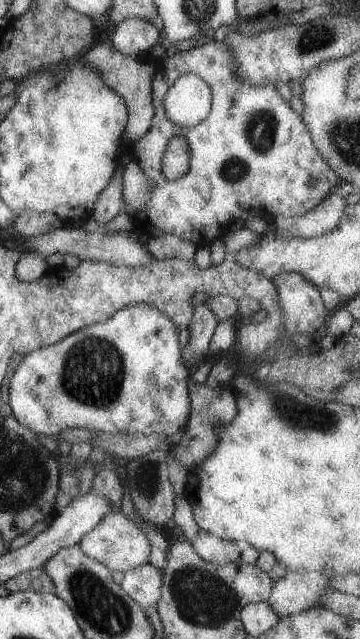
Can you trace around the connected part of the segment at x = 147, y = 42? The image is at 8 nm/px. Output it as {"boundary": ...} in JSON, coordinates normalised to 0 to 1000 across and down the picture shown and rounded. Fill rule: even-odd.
{"boundary":[[[347,28],[333,33],[311,56],[314,74],[358,89],[400,88],[419,75],[453,64],[453,52],[417,33]]]}

